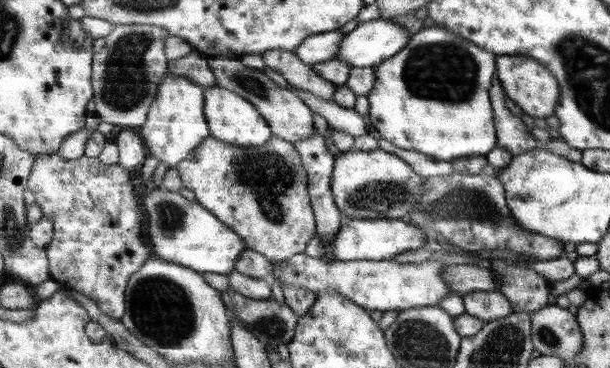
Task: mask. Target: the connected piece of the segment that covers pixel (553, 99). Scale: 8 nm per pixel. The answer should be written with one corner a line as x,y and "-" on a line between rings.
524,55
497,56
496,66
495,80
502,84
506,96
515,104
518,104
523,109
524,114
528,114
535,119
546,119
556,114
561,86
556,75
548,67

